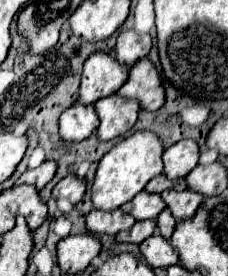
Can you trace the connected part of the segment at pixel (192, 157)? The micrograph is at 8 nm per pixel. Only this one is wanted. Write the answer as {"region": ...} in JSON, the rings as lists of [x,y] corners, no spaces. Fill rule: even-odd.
{"region":[[[184,139],[174,143],[164,151],[164,175],[170,179],[186,177],[198,165],[200,149],[194,139]]]}

